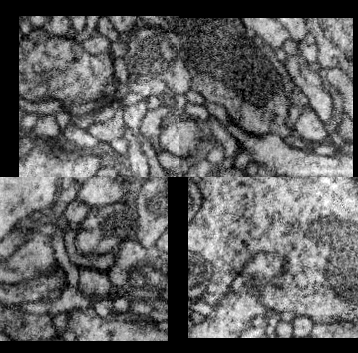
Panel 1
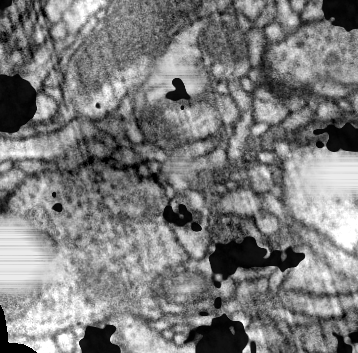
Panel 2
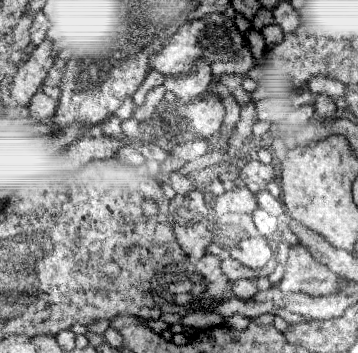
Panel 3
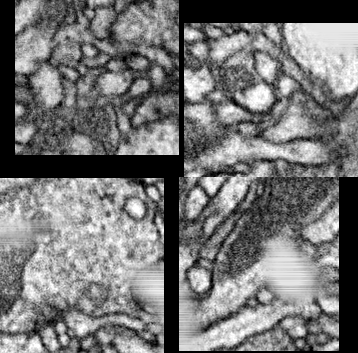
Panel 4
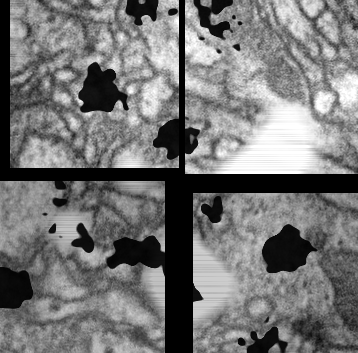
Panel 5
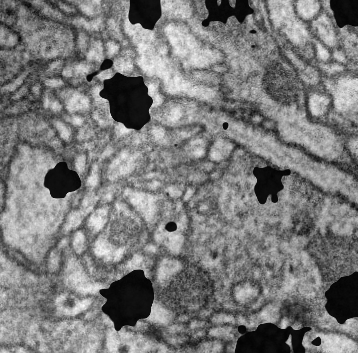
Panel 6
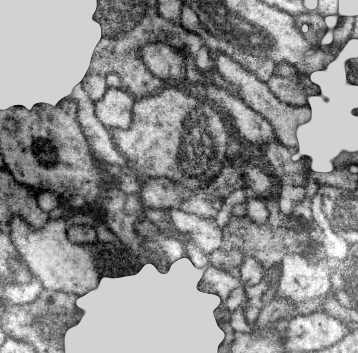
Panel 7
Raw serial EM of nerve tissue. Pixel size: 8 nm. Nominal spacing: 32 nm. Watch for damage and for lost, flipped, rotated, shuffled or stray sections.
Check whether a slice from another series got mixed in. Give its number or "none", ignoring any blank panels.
7

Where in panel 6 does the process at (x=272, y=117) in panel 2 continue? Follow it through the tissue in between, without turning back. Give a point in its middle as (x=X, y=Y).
(x=74, y=99)

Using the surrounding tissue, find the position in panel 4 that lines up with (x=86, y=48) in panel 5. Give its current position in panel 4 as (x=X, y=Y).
(x=117, y=35)

